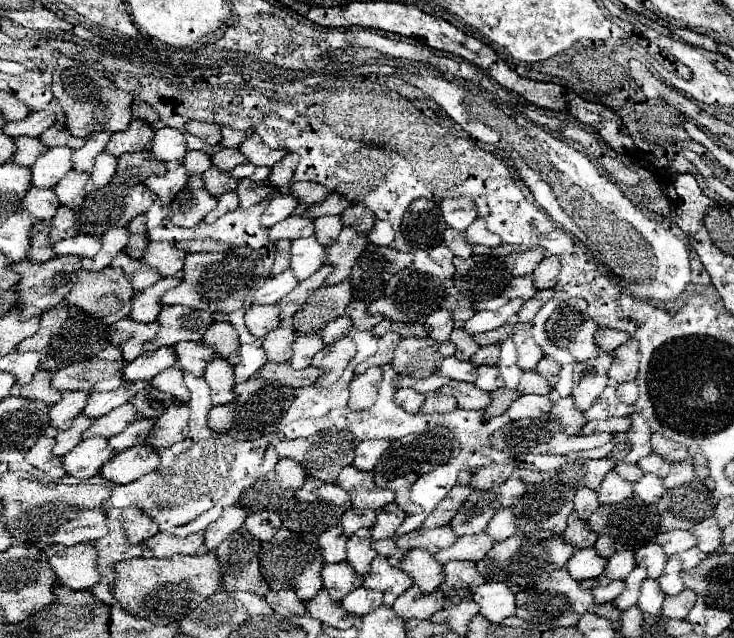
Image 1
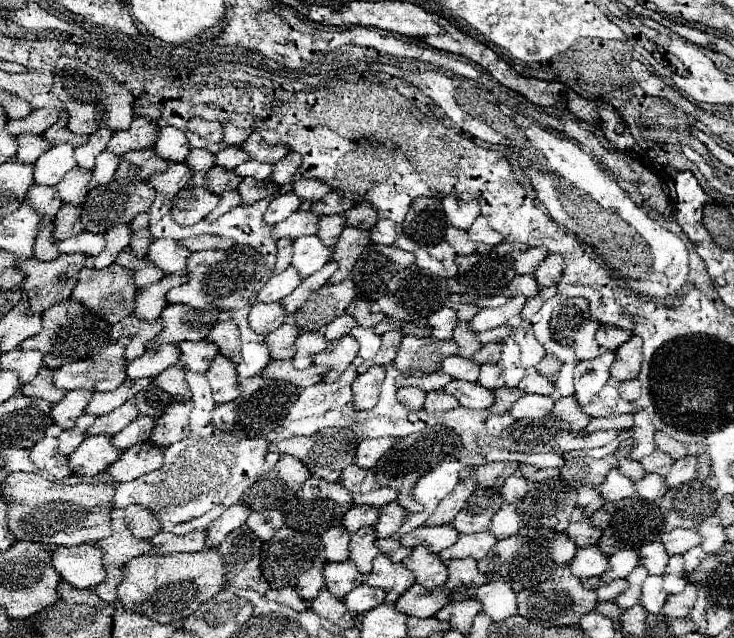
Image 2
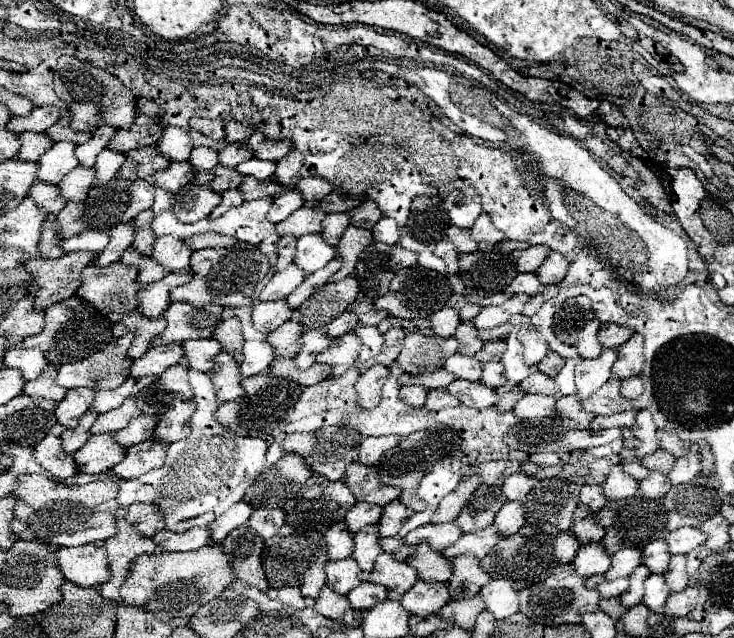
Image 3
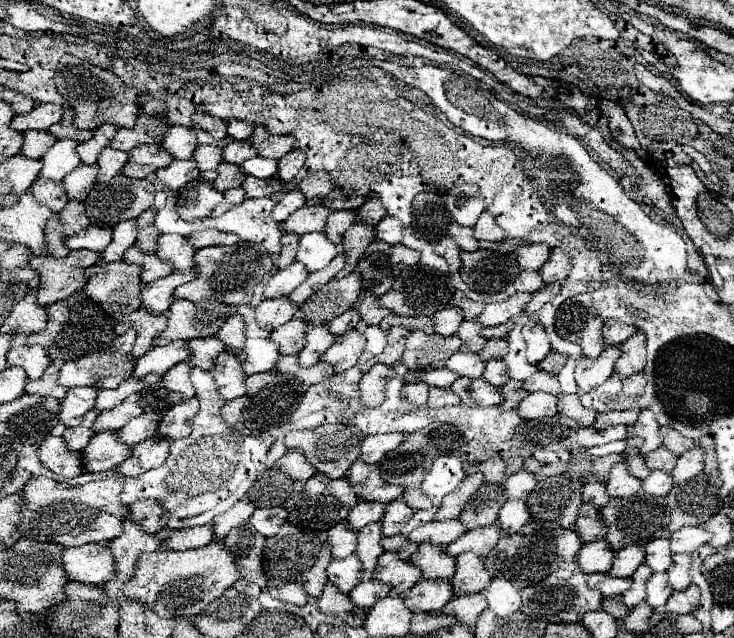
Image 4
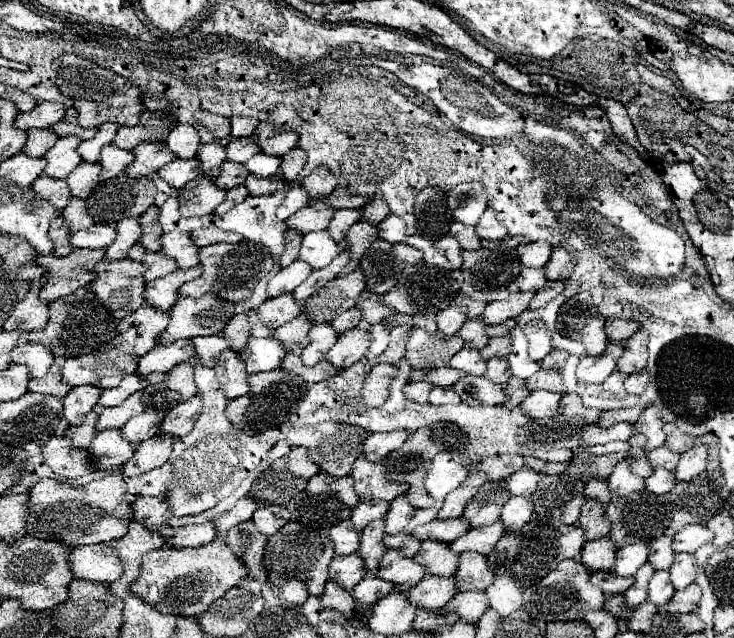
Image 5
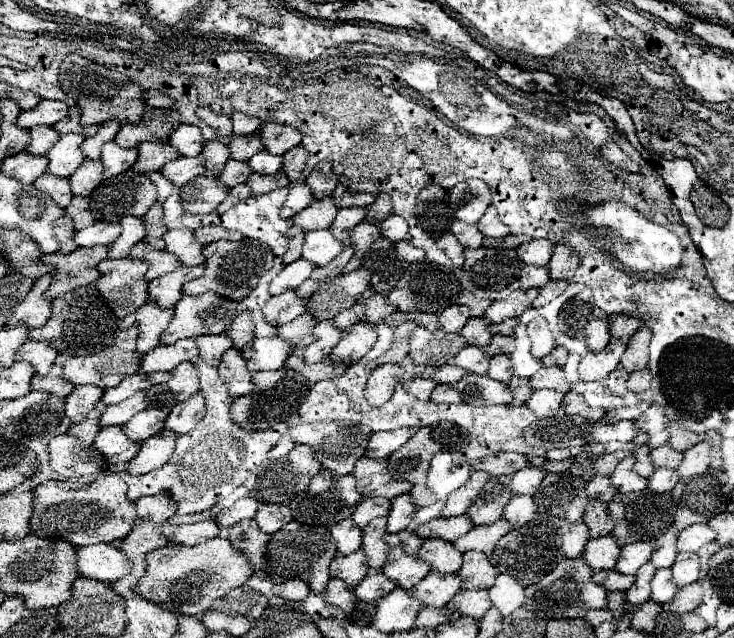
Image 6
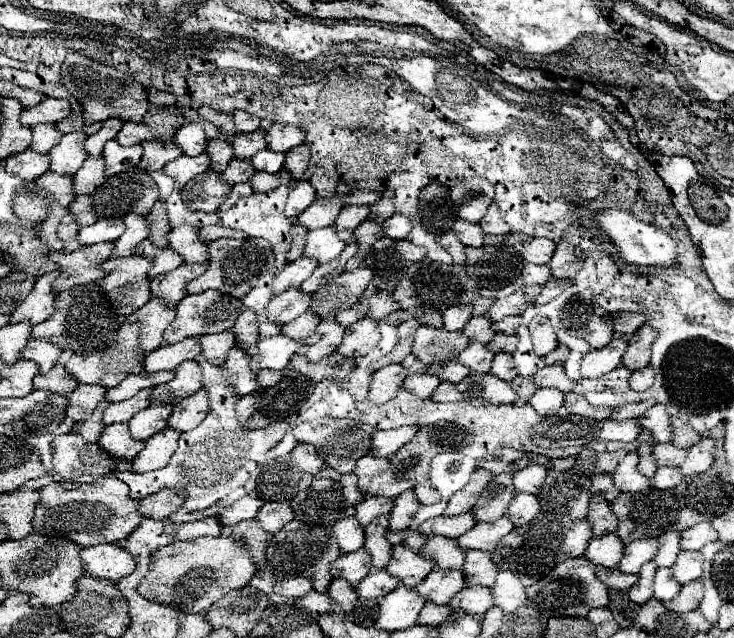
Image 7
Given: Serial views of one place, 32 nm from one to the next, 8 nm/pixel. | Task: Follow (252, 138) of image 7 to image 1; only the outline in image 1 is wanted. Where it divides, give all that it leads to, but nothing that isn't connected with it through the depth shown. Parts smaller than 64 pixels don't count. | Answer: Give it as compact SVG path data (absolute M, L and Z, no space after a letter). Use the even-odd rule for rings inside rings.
M224 148L224 150L216 152L214 156L210 156L210 160L212 160L212 166L216 166L222 172L230 172L234 166L246 162L246 158L234 148Z

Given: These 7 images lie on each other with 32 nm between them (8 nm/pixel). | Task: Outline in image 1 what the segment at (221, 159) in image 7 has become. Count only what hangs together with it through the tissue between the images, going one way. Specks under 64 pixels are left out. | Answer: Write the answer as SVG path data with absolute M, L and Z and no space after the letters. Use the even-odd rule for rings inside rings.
M188 152L182 160L182 166L186 168L188 176L196 176L202 174L206 168L210 168L210 156L204 152Z

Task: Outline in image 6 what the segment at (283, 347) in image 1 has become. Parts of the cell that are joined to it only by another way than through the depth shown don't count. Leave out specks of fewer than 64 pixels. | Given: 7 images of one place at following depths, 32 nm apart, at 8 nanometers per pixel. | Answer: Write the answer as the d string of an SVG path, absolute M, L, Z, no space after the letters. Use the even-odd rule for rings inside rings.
M300 314L292 322L282 324L278 328L278 336L284 338L284 340L288 340L290 344L304 346L310 340L310 336L312 336L312 328L314 326L316 326L316 320L310 314Z

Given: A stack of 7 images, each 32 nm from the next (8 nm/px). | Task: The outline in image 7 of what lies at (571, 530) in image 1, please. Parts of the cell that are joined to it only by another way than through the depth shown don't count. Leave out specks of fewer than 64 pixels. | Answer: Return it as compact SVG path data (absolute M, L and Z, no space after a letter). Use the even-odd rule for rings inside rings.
M592 496L590 498L590 510L586 520L592 524L592 532L594 536L604 536L608 532L616 530L616 516L610 512L610 502L606 502L600 496Z

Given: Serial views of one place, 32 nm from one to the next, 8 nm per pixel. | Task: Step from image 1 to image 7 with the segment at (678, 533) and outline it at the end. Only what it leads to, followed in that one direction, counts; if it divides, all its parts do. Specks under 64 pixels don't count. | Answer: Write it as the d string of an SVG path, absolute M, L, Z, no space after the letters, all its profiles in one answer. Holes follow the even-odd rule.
M700 522L680 534L680 548L682 550L700 550L704 544L708 544L716 538L718 538L718 534L710 526L710 522Z

